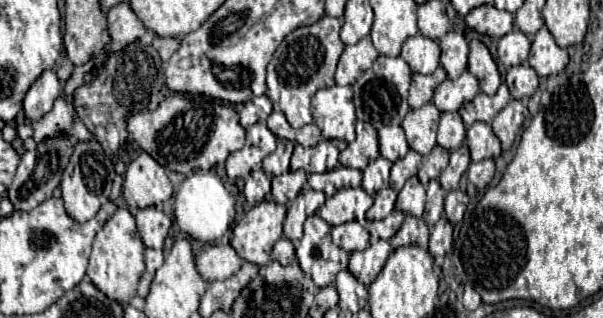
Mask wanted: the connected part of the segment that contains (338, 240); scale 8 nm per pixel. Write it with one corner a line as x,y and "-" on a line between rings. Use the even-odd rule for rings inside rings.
346,222
332,228
332,240
346,252
364,250
368,246
368,230
358,222

